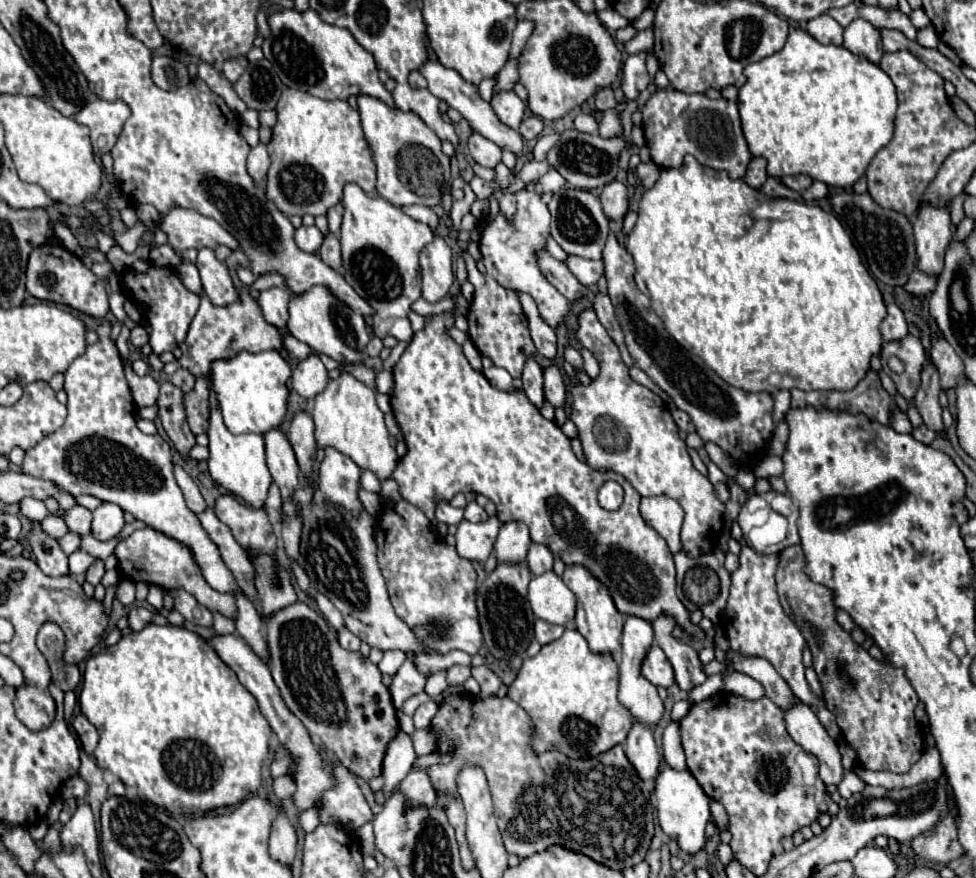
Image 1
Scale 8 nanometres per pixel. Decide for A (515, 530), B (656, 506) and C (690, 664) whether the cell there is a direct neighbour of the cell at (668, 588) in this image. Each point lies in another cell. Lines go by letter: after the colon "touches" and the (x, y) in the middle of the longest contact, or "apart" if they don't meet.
A: touches (522, 523)
B: touches (653, 529)
C: touches (666, 614)

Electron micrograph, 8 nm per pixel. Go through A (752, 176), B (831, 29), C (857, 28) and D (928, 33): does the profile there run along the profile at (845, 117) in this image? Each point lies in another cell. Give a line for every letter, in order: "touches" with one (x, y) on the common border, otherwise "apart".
A: touches (766, 163)
B: touches (819, 41)
C: touches (859, 55)
D: apart

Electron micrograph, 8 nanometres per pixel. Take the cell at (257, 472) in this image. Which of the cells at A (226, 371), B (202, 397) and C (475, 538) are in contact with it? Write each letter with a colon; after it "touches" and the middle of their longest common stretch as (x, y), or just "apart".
A: touches (226, 425)
B: touches (209, 415)
C: apart

